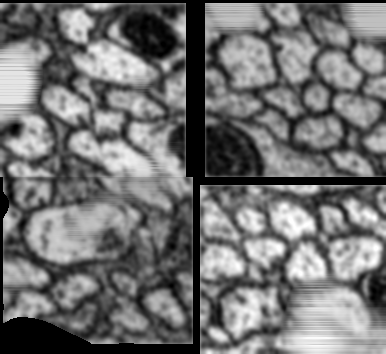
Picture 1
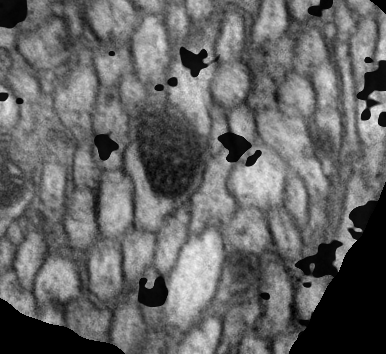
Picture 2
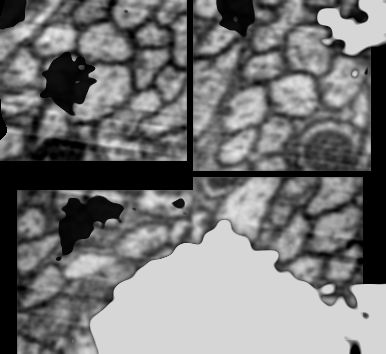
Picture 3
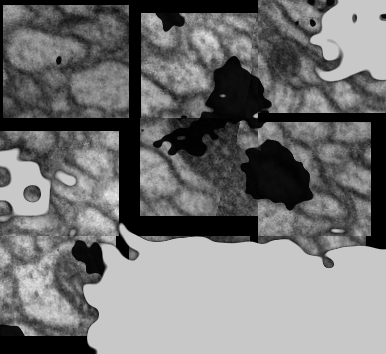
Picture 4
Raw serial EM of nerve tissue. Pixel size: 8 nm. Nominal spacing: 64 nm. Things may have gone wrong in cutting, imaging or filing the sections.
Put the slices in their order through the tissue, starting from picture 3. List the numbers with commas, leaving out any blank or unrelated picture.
3, 1, 2, 4

